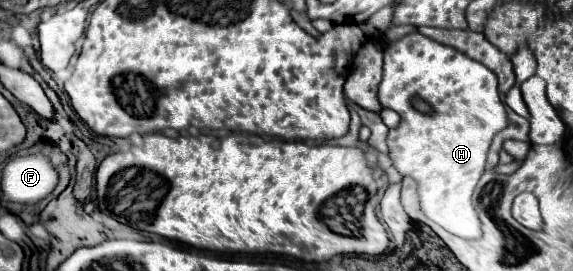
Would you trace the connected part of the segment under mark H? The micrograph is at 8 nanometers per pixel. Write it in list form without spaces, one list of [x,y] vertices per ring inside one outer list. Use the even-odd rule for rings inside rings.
[[[406,34],[384,50],[384,74],[378,86],[378,100],[384,108],[400,114],[400,126],[388,132],[390,158],[402,176],[410,176],[416,180],[422,212],[454,236],[466,240],[480,238],[480,220],[472,204],[472,192],[476,188],[476,182],[480,180],[480,174],[484,172],[486,152],[494,134],[508,124],[504,104],[498,96],[496,76],[484,64],[450,46],[444,46],[422,34]],[[412,96],[420,96],[422,100],[426,100],[432,106],[432,114],[420,114],[412,110]]]

